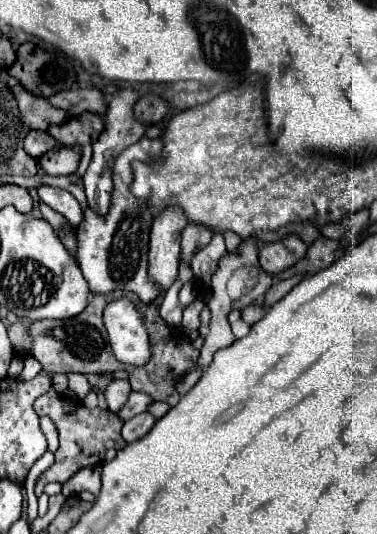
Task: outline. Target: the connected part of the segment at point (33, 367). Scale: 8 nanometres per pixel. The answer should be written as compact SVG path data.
M24 359L24 371L22 371L22 375L20 375L20 379L32 379L34 375L38 375L40 373L40 363L36 363L36 359Z

